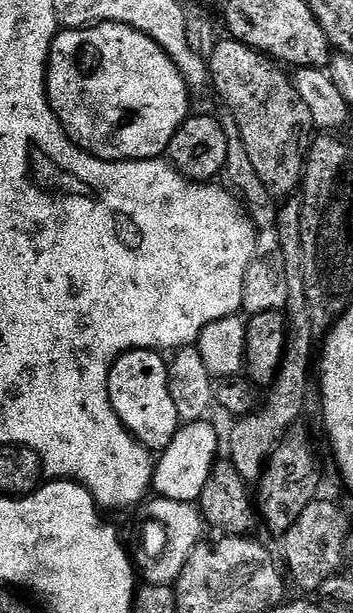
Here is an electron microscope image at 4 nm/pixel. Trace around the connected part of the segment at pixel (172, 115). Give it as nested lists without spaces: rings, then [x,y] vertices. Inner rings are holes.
[[[126,26],[125,29],[112,29],[112,33],[106,35],[104,41],[100,39],[98,45],[100,49],[104,49],[106,57],[108,57],[108,47],[114,49],[112,71],[104,69],[88,83],[76,83],[74,79],[68,81],[68,75],[74,77],[74,71],[48,71],[46,84],[49,105],[57,113],[64,105],[70,105],[72,99],[72,109],[74,105],[78,109],[84,89],[90,89],[92,95],[84,95],[84,117],[88,105],[88,109],[90,111],[96,109],[94,113],[98,113],[100,119],[104,119],[104,123],[108,125],[86,127],[84,129],[86,135],[78,137],[80,142],[76,146],[82,149],[84,143],[84,152],[91,153],[102,161],[144,161],[159,158],[167,150],[172,137],[190,113],[188,110],[190,89],[179,67],[164,53],[158,43],[154,43],[146,34],[139,33],[130,26]],[[150,104],[160,104],[161,111],[165,113],[163,117],[160,110],[150,110]]]

